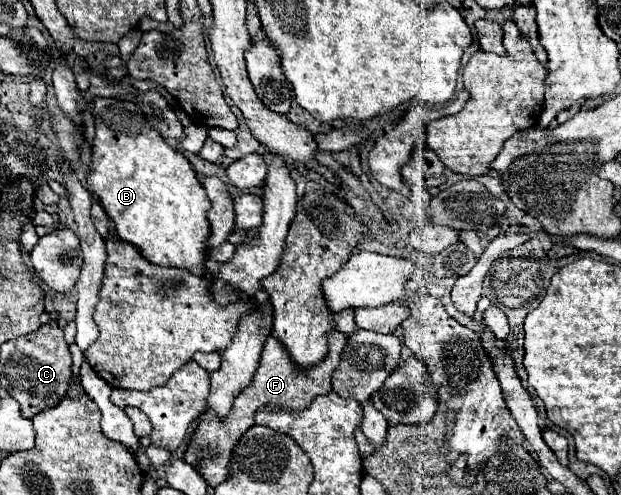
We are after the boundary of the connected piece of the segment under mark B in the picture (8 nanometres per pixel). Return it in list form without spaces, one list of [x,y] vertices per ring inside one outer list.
[[[94,98],[92,112],[96,136],[92,142],[88,184],[90,192],[98,196],[102,208],[112,216],[120,240],[136,246],[152,264],[184,268],[196,276],[204,276],[206,240],[210,236],[206,212],[210,200],[192,164],[150,128],[134,102]]]

